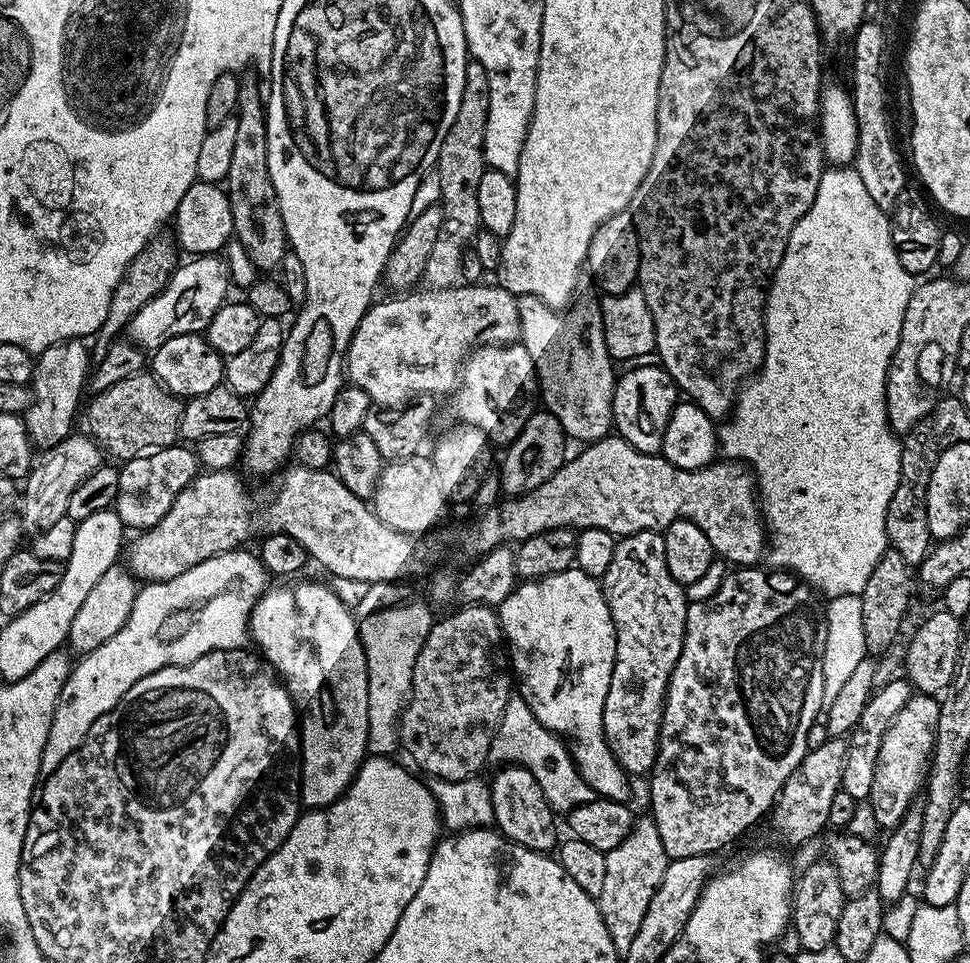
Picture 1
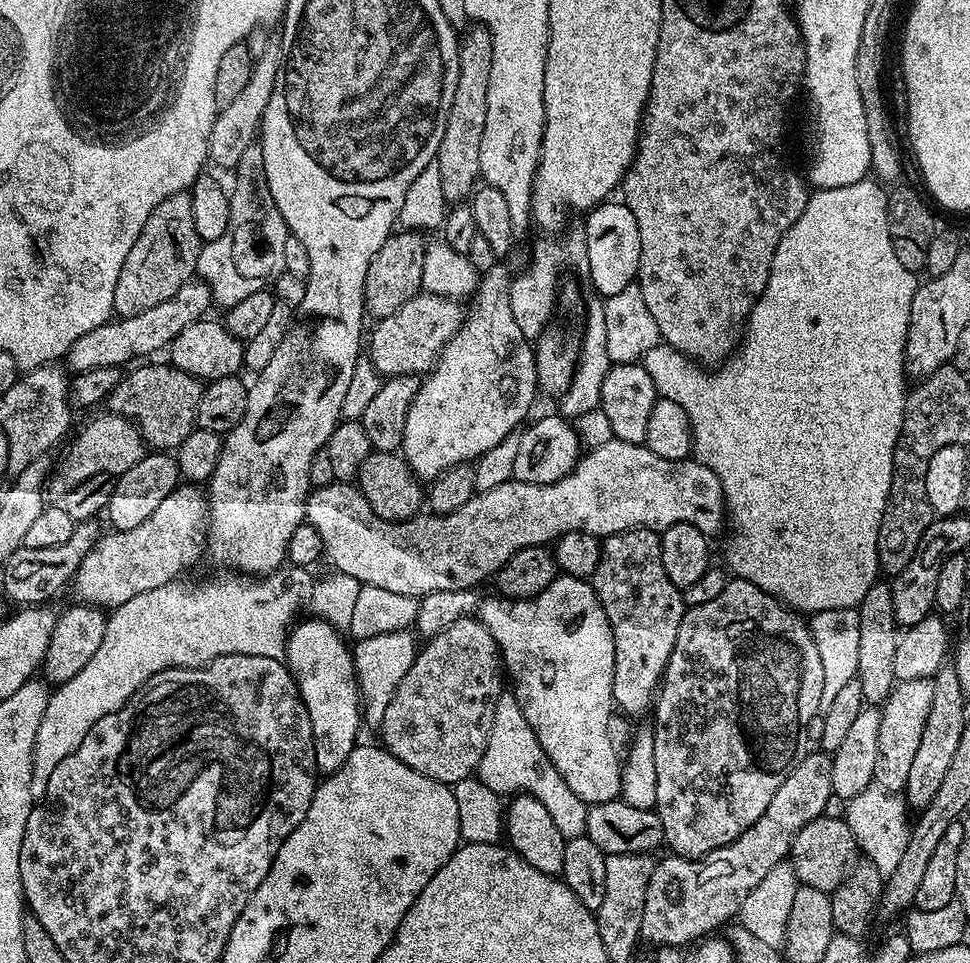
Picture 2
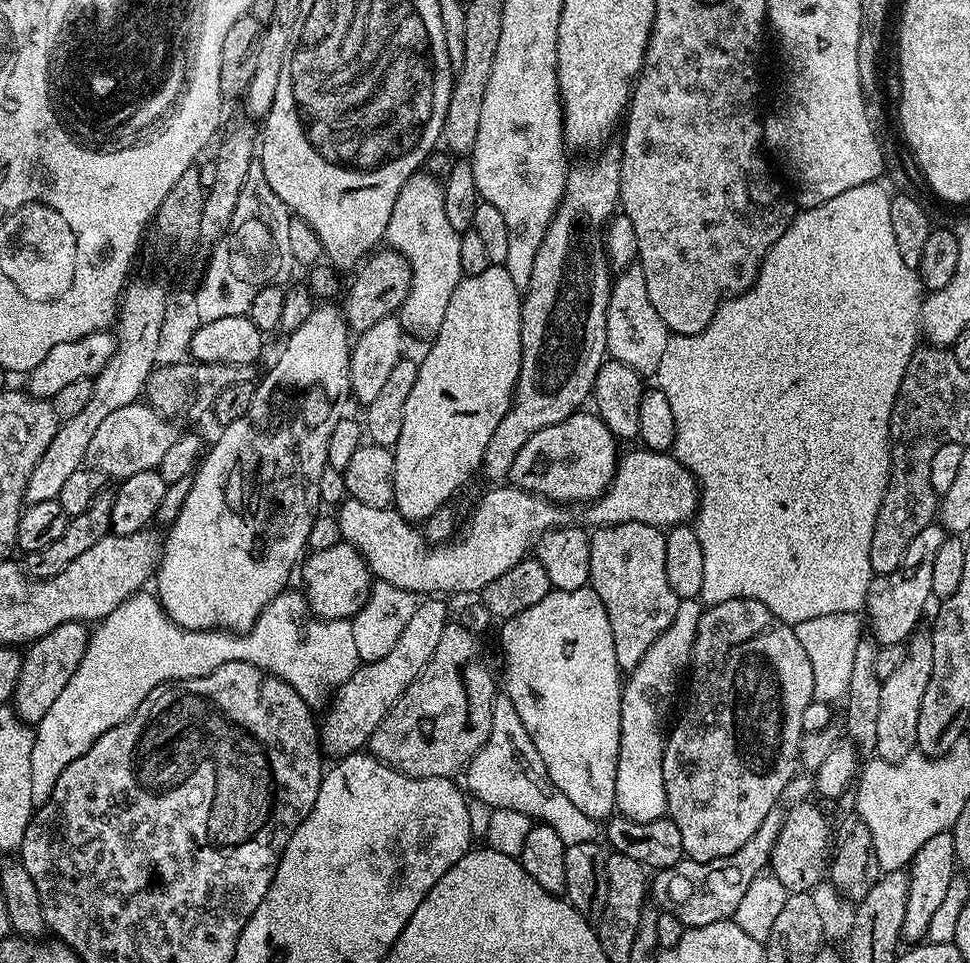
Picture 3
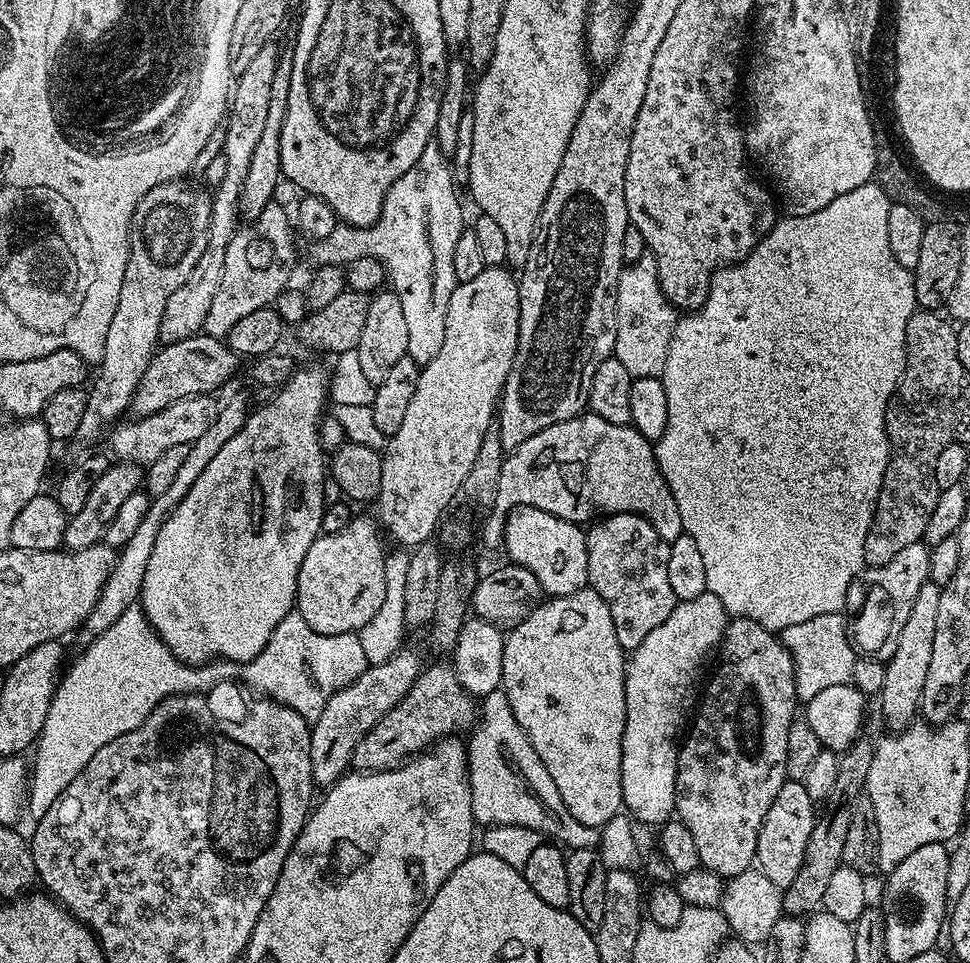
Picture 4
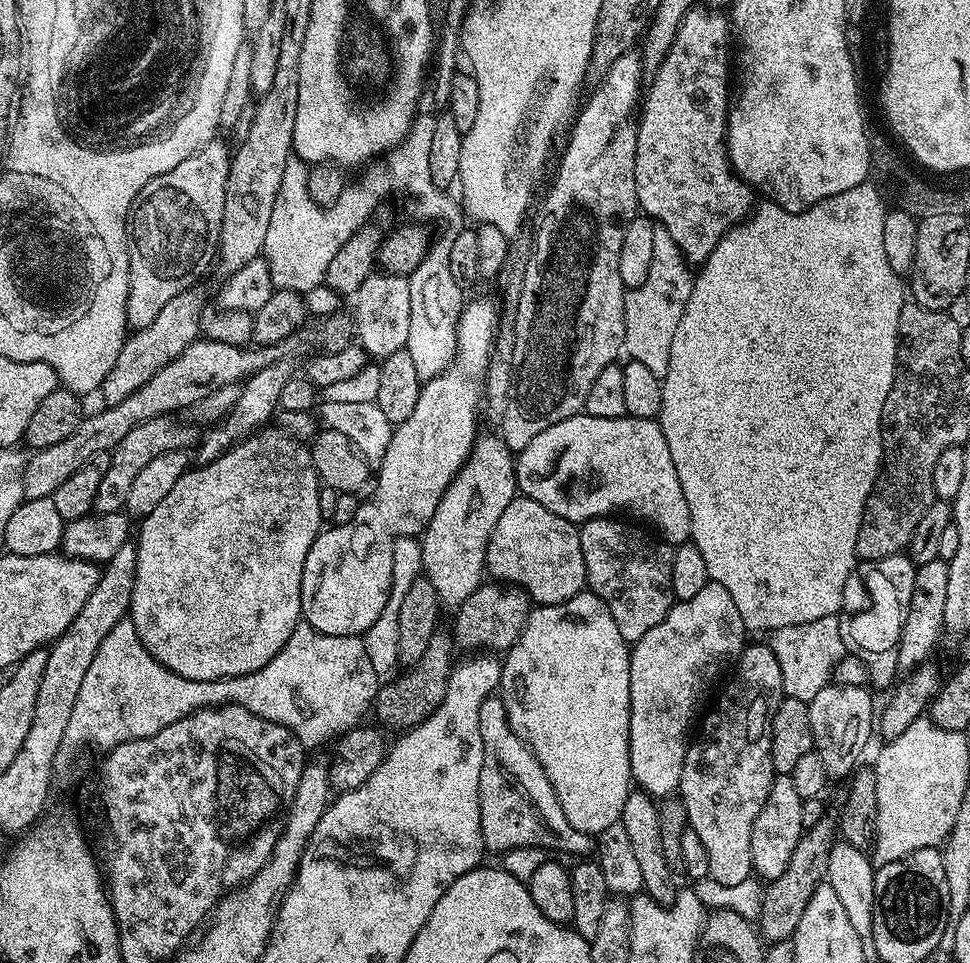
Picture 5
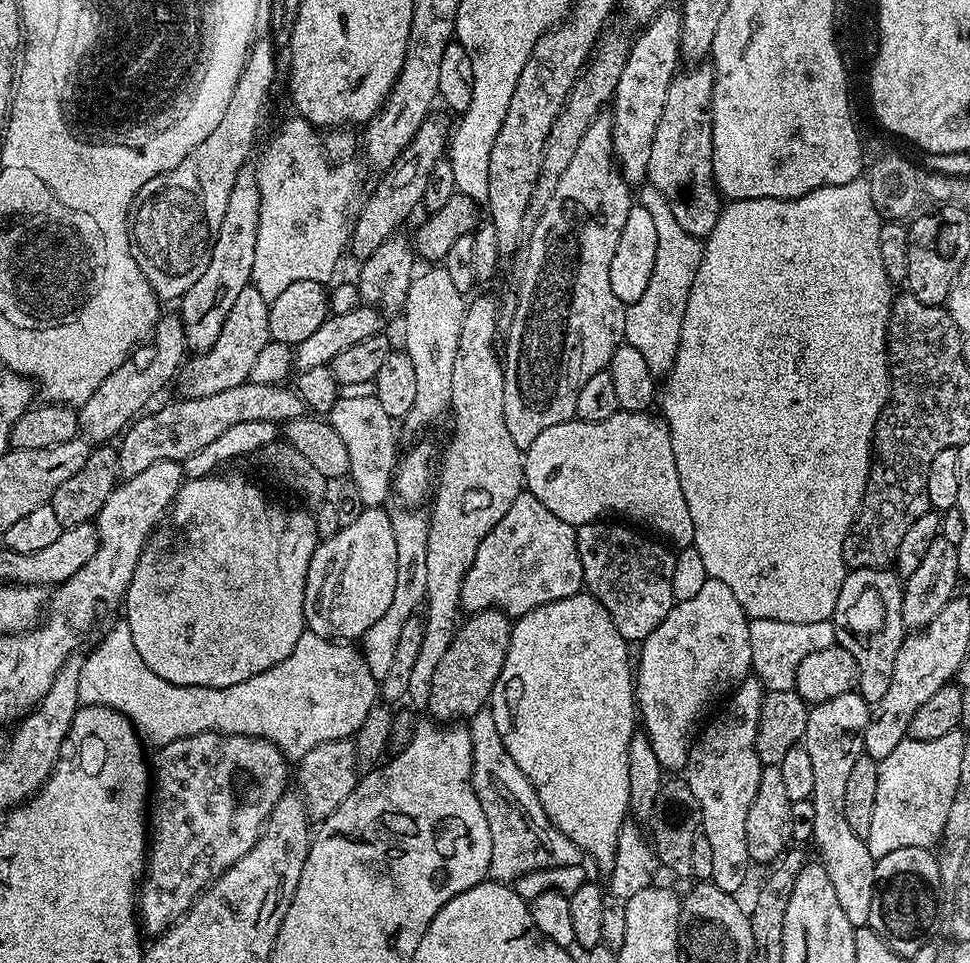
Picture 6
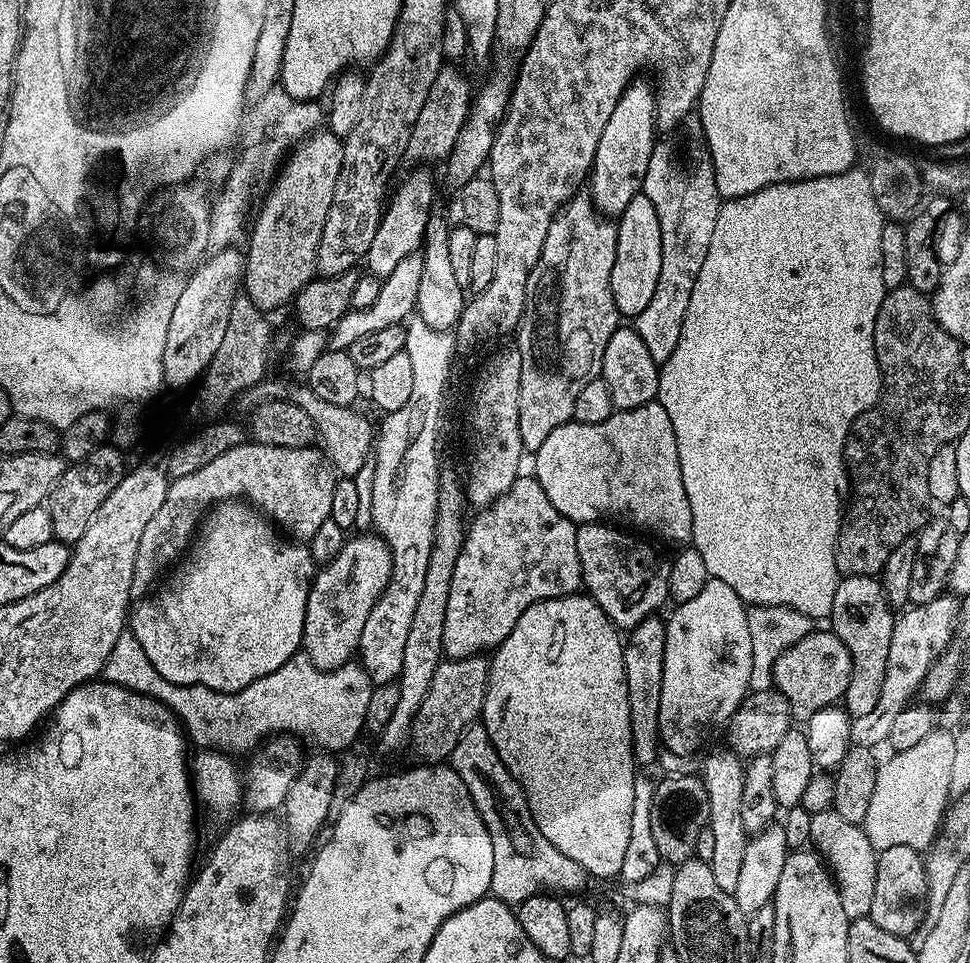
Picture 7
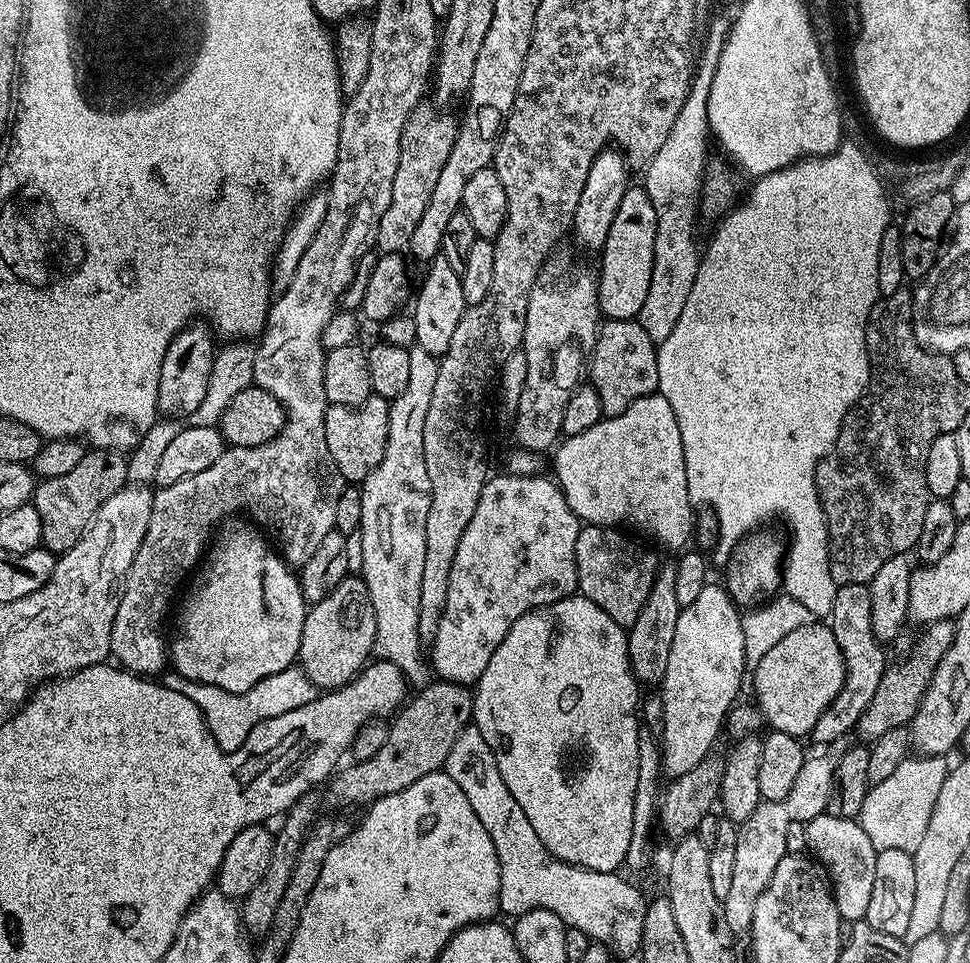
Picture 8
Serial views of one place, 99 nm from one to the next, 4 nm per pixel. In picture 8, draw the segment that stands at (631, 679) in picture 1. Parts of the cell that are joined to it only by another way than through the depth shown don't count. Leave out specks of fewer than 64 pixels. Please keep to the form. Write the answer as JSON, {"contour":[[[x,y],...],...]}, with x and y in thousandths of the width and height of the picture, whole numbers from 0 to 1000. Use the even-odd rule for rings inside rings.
{"contour":[[[602,544],[599,547],[594,564],[594,609],[597,618],[625,633],[633,646],[646,654],[654,642],[658,642],[662,629],[666,629],[666,621],[670,621],[678,585],[674,574],[667,573],[662,566],[655,565],[642,555],[647,556],[638,547],[623,548],[620,544]]]}

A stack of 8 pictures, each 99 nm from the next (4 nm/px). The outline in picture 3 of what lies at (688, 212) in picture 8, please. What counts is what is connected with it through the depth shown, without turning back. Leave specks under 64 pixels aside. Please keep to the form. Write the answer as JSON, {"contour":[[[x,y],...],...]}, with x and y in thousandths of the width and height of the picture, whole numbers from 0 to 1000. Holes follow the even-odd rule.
{"contour":[[[653,272],[642,279],[631,292],[631,304],[625,322],[625,355],[630,373],[649,380],[661,388],[674,388],[691,346],[689,340],[678,330],[678,322],[666,305],[666,285],[662,285],[659,273]]]}

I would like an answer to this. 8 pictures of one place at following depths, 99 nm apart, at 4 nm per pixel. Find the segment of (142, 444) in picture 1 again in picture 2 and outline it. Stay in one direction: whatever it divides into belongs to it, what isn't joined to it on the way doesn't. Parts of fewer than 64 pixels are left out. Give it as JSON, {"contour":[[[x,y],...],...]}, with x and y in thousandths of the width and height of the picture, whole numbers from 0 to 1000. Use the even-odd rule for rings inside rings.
{"contour":[[[148,376],[136,387],[125,389],[124,400],[111,410],[109,424],[116,432],[128,432],[140,441],[149,462],[157,467],[180,467],[202,443],[204,417],[211,400],[203,393],[177,381],[176,377]]]}

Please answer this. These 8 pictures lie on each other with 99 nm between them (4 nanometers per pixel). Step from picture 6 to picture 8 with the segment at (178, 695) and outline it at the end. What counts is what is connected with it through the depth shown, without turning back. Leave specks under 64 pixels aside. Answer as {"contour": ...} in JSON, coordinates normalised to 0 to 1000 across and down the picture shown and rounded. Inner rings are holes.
{"contour":[[[305,692],[291,696],[287,700],[278,700],[278,704],[270,704],[270,708],[258,712],[258,717],[249,721],[234,719],[225,712],[216,712],[208,708],[190,706],[180,700],[173,701],[168,703],[167,709],[175,717],[184,717],[192,721],[192,725],[196,725],[196,729],[200,729],[200,733],[208,737],[216,762],[230,781],[240,781],[248,777],[258,758],[274,750],[274,746],[287,746],[287,741],[299,741],[299,737],[307,737],[307,733],[315,733],[315,729],[326,726],[328,722],[328,717],[320,708],[320,704],[315,704],[315,700]]]}

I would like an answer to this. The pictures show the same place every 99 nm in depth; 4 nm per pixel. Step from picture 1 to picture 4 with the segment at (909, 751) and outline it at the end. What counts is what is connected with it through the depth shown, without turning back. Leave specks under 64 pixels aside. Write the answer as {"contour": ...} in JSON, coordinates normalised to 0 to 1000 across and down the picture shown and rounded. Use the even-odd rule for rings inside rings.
{"contour":[[[960,604],[946,613],[946,621],[942,621],[942,630],[938,632],[938,642],[934,642],[934,650],[930,650],[930,658],[926,658],[926,671],[919,685],[912,688],[913,704],[905,730],[916,761],[931,760],[945,747],[951,712],[955,712],[955,696],[959,696],[959,678],[963,676],[963,649],[967,643],[969,613],[970,607]]]}

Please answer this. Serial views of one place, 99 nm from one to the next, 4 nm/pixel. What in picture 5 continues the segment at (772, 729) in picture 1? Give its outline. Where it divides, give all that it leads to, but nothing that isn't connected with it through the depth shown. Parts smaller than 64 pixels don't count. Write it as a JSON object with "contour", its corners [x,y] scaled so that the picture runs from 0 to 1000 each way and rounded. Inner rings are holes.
{"contour":[[[772,668],[757,693],[759,703],[743,717],[738,736],[727,746],[722,756],[722,769],[709,774],[699,819],[699,830],[709,846],[708,859],[724,870],[724,879],[728,881],[728,891],[732,894],[730,909],[744,920],[758,920],[776,909],[773,866],[777,849],[781,849],[781,841],[786,841],[790,825],[794,825],[794,816],[802,805],[796,790],[796,742],[802,737],[805,727],[809,726],[806,695],[802,693],[802,683],[798,683],[798,677],[791,668]]]}

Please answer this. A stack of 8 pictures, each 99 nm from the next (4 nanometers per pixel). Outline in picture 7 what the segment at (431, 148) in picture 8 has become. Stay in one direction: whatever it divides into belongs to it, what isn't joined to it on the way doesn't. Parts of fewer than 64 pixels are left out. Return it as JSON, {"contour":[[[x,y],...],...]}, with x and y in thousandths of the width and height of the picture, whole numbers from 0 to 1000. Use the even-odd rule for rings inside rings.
{"contour":[[[437,172],[430,173],[416,188],[412,191],[412,196],[407,196],[403,202],[402,209],[396,217],[396,222],[390,231],[390,239],[386,239],[386,248],[381,251],[381,260],[377,267],[378,281],[389,289],[395,289],[404,283],[410,276],[410,272],[414,272],[414,268],[419,268],[423,263],[430,262],[434,259],[437,251],[437,240],[439,239],[439,231],[443,226],[445,217],[451,211],[449,199],[445,196],[445,183],[441,180],[442,175]]]}

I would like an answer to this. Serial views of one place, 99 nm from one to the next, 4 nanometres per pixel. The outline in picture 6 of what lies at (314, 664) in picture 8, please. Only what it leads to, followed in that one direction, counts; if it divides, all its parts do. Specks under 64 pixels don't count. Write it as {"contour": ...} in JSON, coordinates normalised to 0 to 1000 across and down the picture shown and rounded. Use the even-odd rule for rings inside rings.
{"contour":[[[376,526],[373,538],[369,538],[369,542],[361,542],[361,546],[352,547],[348,550],[348,555],[344,555],[340,559],[330,561],[327,564],[324,575],[320,579],[320,592],[315,596],[315,613],[313,614],[313,647],[316,655],[334,660],[338,665],[367,667],[377,658],[377,654],[381,654],[381,650],[386,646],[390,646],[390,642],[394,642],[394,638],[398,638],[398,633],[402,630],[402,625],[406,622],[406,609],[410,604],[410,567],[406,567],[404,536],[401,533],[396,533],[396,531],[395,526]]]}

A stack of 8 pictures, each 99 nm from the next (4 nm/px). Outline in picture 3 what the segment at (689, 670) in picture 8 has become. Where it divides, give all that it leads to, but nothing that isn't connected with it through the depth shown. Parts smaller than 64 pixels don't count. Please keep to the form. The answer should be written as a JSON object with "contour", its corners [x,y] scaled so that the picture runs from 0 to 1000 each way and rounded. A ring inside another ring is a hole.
{"contour":[[[721,622],[702,623],[695,646],[682,654],[662,687],[646,699],[639,721],[639,778],[633,820],[635,843],[654,854],[674,854],[689,842],[687,816],[682,810],[682,783],[687,767],[689,738],[701,710],[701,701],[713,688],[713,672],[720,654],[724,627]]]}

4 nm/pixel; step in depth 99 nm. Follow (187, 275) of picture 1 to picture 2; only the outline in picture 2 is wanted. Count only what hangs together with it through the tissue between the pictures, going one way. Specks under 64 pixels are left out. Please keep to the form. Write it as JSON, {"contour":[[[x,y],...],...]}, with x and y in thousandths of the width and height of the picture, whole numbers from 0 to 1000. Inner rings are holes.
{"contour":[[[199,289],[174,313],[156,318],[148,325],[142,325],[138,329],[116,330],[110,336],[93,343],[93,347],[85,347],[72,359],[68,371],[68,378],[75,387],[88,386],[89,384],[101,384],[102,382],[124,382],[128,378],[135,379],[145,372],[157,372],[161,364],[172,362],[177,352],[192,339],[196,339],[202,332],[211,327],[214,319],[220,319],[216,299],[205,289]],[[143,370],[148,370],[144,371]],[[141,373],[141,374],[140,374]],[[135,374],[140,374],[136,375]],[[74,381],[74,382],[73,382]]]}

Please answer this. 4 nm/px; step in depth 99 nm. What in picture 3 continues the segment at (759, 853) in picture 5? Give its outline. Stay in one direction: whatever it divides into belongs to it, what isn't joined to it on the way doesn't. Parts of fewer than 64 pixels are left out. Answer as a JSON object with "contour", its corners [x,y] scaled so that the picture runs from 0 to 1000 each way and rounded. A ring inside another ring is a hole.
{"contour":[[[830,833],[818,835],[808,843],[806,862],[802,862],[802,874],[798,874],[796,892],[794,894],[794,907],[809,922],[812,928],[818,926],[837,926],[845,918],[845,913],[851,913],[856,890],[860,884],[860,867],[854,861],[855,848],[845,844],[840,834]]]}

